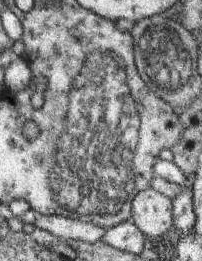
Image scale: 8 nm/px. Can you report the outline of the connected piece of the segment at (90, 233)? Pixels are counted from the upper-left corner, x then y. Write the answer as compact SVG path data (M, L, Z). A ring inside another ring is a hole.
M35 213L34 224L38 228L42 228L42 230L48 230L56 238L71 244L74 244L76 241L87 243L100 241L105 233L103 228L95 224L74 220L62 215L46 216L45 214Z

